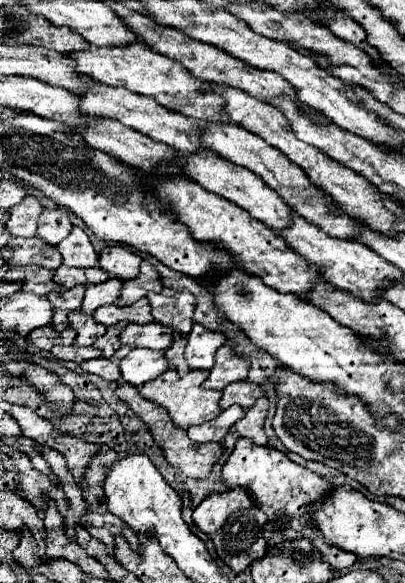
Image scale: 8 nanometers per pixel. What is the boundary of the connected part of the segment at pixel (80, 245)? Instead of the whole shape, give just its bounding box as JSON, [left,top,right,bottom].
[57,226,99,268]

